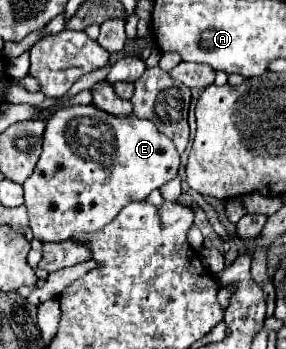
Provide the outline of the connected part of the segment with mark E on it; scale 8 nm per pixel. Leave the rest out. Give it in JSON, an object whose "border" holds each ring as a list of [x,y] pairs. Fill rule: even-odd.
{"border":[[[94,104],[58,110],[46,124],[42,154],[34,174],[24,182],[24,206],[28,208],[30,230],[40,242],[64,242],[80,232],[94,232],[112,222],[118,212],[130,204],[144,200],[154,188],[164,186],[178,174],[180,156],[168,136],[164,136],[150,120],[130,114],[130,118],[114,118],[98,110]]]}

